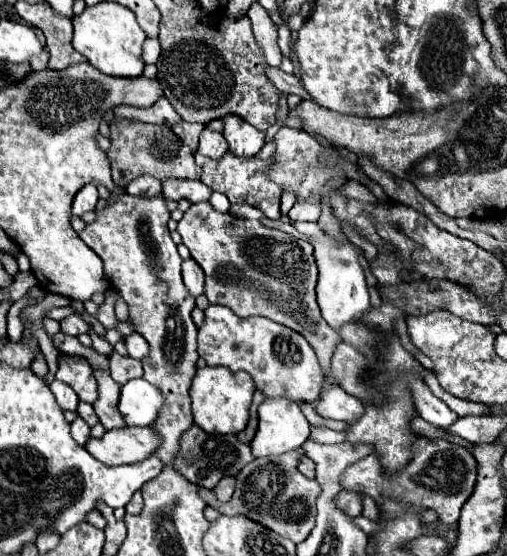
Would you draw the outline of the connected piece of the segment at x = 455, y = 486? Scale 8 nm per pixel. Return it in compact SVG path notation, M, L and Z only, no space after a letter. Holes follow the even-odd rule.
M418 438L412 444L412 460L398 476L386 476L378 456L370 454L362 458L358 464L352 464L342 478L344 490L356 490L368 494L376 500L382 496L394 496L394 500L406 500L406 504L414 504L414 508L428 508L438 514L438 522L442 526L452 526L460 518L460 508L468 500L476 484L476 460L468 448L448 442L448 440L428 440ZM470 474L470 476L468 476ZM470 484L470 492L468 492Z

